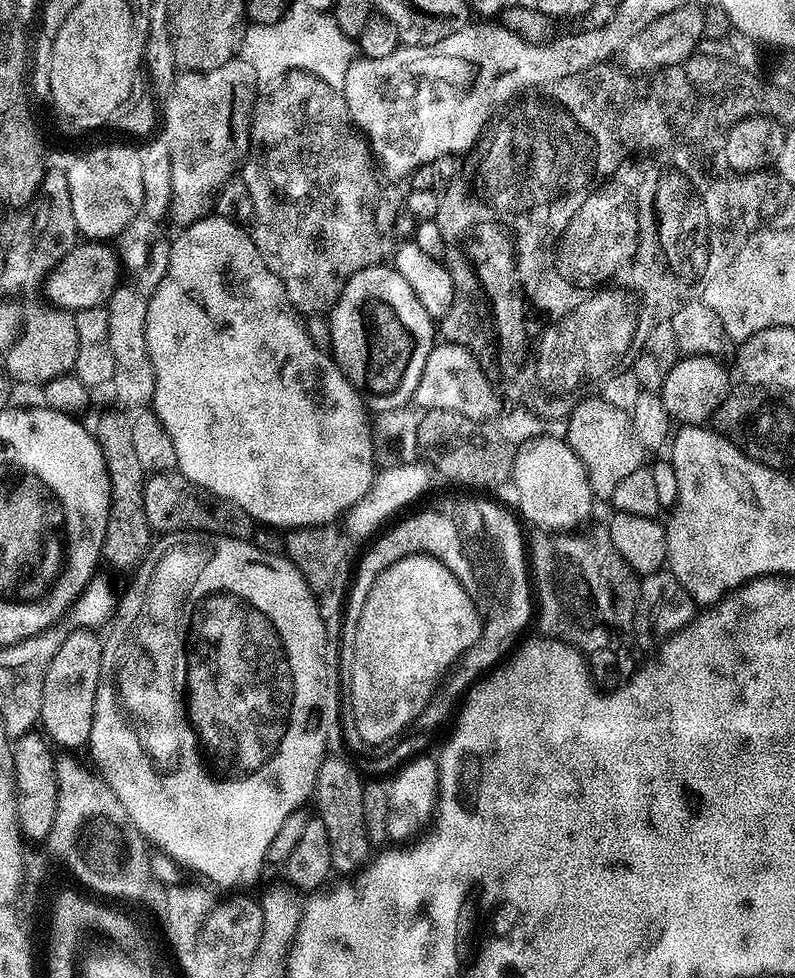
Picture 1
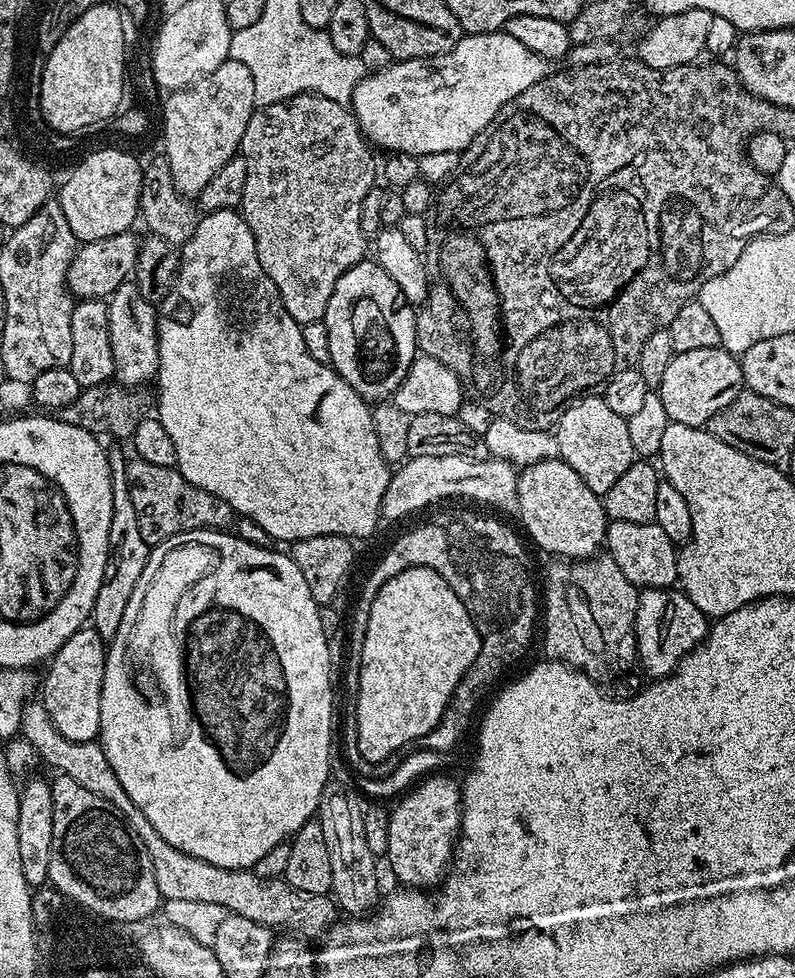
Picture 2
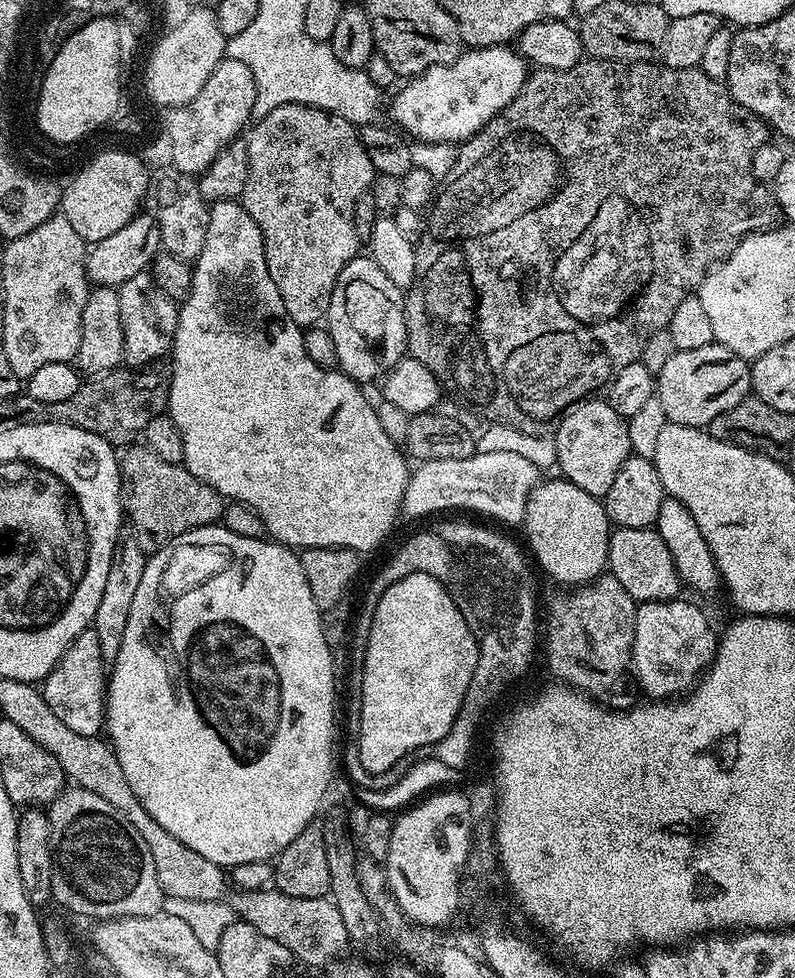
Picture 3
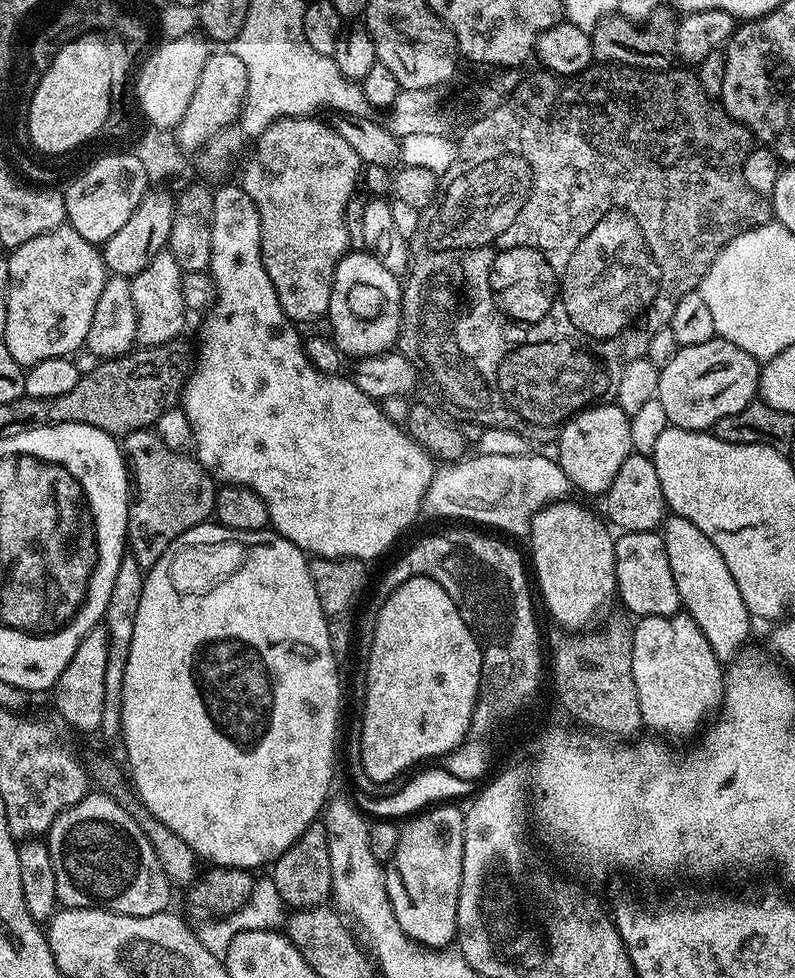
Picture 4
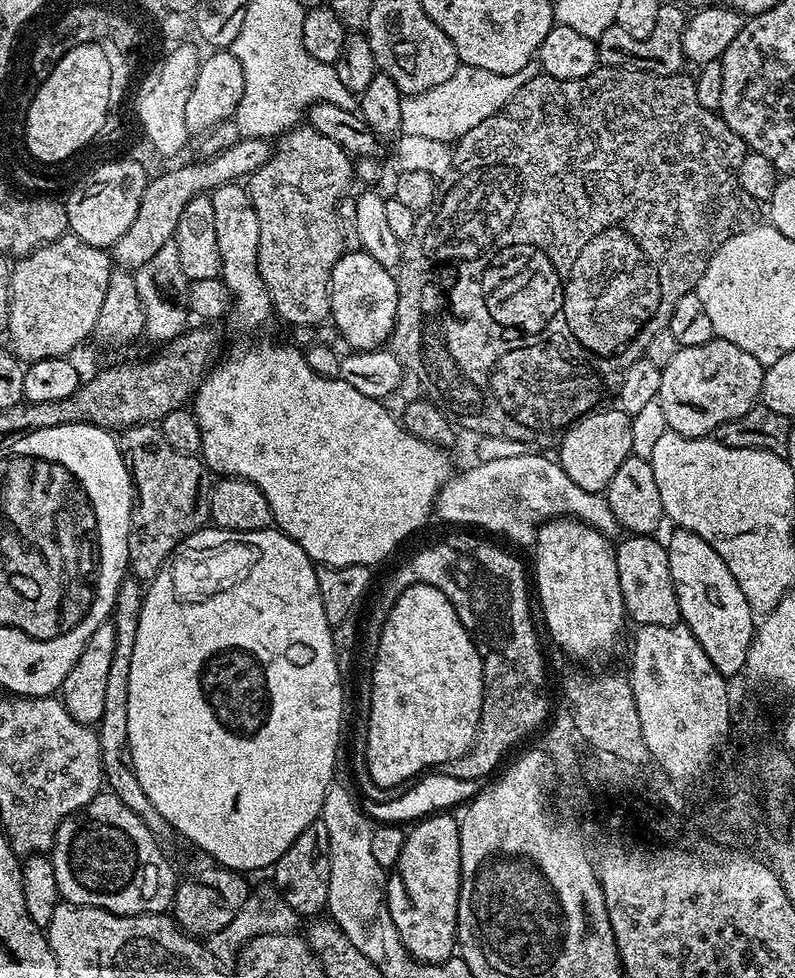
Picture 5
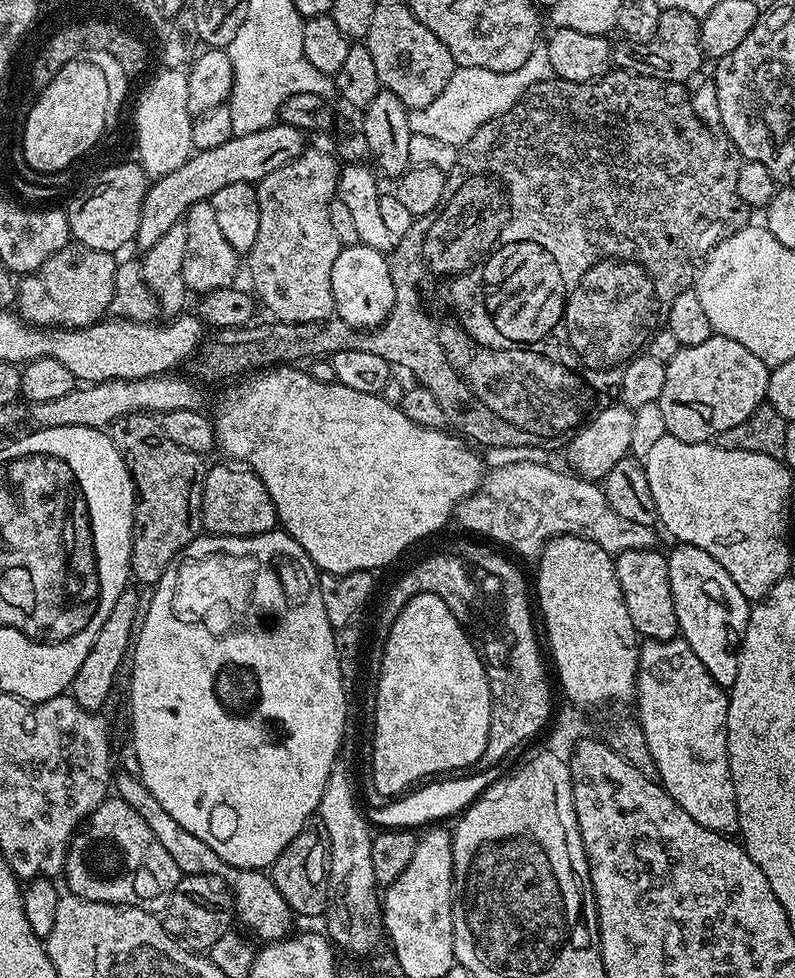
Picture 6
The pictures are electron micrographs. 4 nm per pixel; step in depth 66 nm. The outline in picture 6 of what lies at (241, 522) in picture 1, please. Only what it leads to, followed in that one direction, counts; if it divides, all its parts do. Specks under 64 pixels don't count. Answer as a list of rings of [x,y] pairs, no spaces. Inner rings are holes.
[[[147,412],[120,416],[111,424],[110,435],[113,446],[128,465],[136,493],[132,514],[131,575],[137,585],[155,586],[162,574],[166,574],[168,563],[201,535],[206,460],[177,446],[166,435],[166,430],[162,430],[159,419]]]

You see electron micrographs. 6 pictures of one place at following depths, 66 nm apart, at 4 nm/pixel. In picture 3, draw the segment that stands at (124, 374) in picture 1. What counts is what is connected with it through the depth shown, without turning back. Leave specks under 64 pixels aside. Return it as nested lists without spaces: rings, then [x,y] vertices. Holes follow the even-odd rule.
[[[147,271],[134,274],[118,289],[122,306],[122,334],[124,335],[123,363],[130,368],[142,368],[157,363],[159,356],[167,357],[176,332],[177,301],[167,296],[156,285],[155,278]]]

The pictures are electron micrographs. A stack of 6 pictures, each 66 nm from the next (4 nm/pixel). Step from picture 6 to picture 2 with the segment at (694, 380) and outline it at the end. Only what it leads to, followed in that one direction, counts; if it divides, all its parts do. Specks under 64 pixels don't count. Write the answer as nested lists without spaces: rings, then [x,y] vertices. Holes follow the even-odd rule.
[[[719,347],[676,353],[670,366],[666,366],[666,374],[662,374],[658,391],[671,423],[698,428],[707,425],[708,420],[722,410],[722,406],[730,406],[730,402],[734,402],[734,398],[738,398],[745,388],[739,359]]]

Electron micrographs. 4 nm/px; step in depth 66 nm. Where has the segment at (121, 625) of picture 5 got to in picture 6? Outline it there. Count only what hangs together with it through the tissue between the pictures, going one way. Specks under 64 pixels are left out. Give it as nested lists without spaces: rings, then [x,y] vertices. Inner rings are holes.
[[[117,771],[114,776],[114,792],[119,799],[125,800],[134,810],[138,810],[142,822],[146,822],[146,826],[150,826],[150,830],[154,830],[154,838],[158,838],[158,842],[162,842],[162,847],[170,854],[170,858],[174,858],[174,862],[182,874],[219,876],[223,879],[228,891],[232,894],[235,919],[239,923],[241,920],[260,939],[260,942],[282,940],[293,931],[294,913],[282,898],[282,894],[278,894],[272,877],[267,871],[255,868],[234,868],[222,858],[218,858],[218,854],[214,854],[214,850],[210,850],[210,846],[206,846],[206,842],[202,842],[202,838],[194,838],[194,834],[190,834],[190,830],[181,830],[178,822],[174,822],[174,818],[170,818],[170,814],[166,814],[165,808],[157,802],[154,794],[150,794],[150,790],[146,790],[139,775],[132,773],[131,776],[128,772],[119,773]]]

